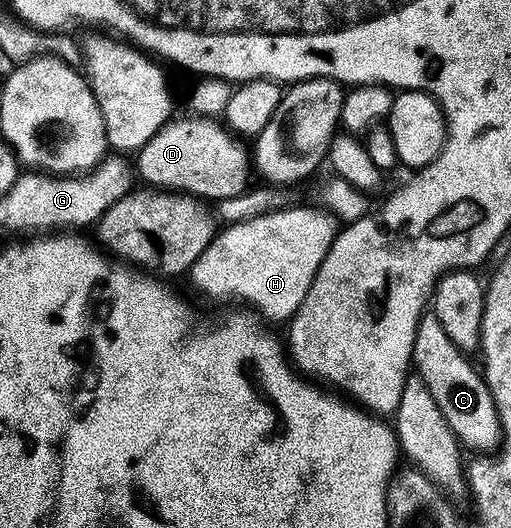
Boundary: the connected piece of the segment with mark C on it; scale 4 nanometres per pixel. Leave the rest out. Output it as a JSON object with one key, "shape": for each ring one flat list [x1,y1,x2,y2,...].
{"shape":[[425,312,418,324,415,336,415,344,412,352,412,367,414,373,424,382,426,389,437,404,438,410,446,420,450,432,454,434,456,440,467,451,475,452,473,454,487,454,492,451,491,448,491,428,493,432,493,405,491,402,491,392,487,388,484,377,473,370,467,362,466,356,445,334,441,327,441,322,433,312]]}

